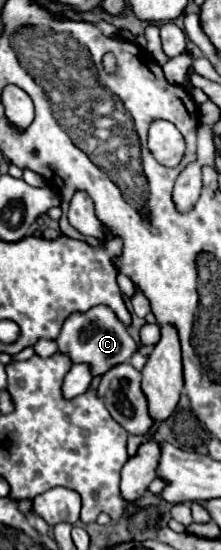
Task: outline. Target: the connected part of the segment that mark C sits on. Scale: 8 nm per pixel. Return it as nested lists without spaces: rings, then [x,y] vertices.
[[[98,304],[86,312],[70,314],[64,320],[62,332],[56,338],[56,342],[58,342],[58,350],[66,352],[72,358],[72,362],[92,362],[94,376],[100,376],[100,374],[108,372],[110,368],[122,364],[122,362],[128,362],[130,356],[138,350],[136,342],[132,340],[132,336],[126,330],[126,326],[118,320],[114,310],[104,304]]]

